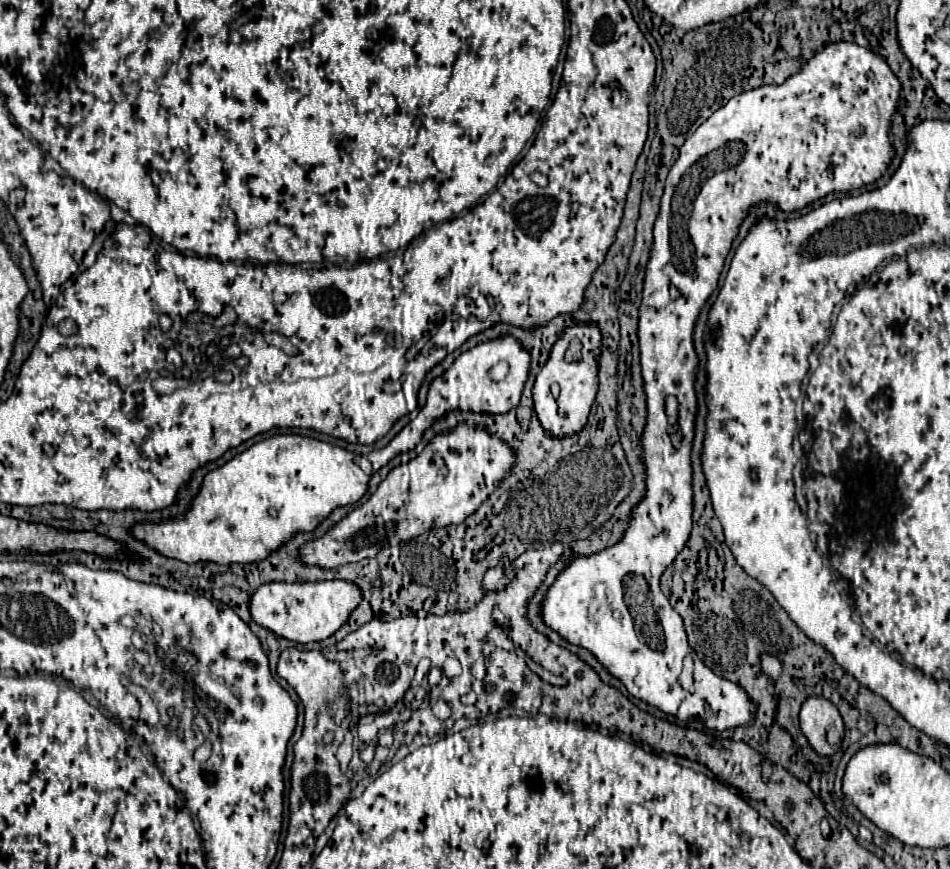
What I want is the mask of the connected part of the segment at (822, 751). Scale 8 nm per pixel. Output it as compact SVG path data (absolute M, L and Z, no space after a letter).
M822 696L806 698L800 710L800 728L808 738L810 746L820 756L832 756L840 746L840 744L828 742L828 730L832 726L838 728L838 732L844 732L844 722L838 708Z

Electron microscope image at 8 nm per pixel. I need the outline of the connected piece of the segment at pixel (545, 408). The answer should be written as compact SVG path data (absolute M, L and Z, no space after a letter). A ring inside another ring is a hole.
M570 326L570 330L564 330L562 338L554 344L550 362L546 362L542 372L536 376L532 388L534 414L548 436L562 440L584 428L598 390L598 350L600 334L596 326ZM572 348L578 348L578 360L572 360Z

